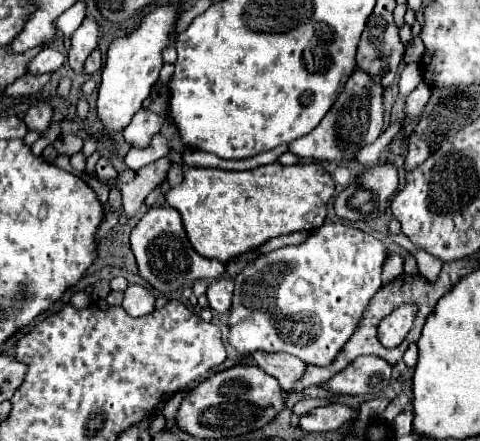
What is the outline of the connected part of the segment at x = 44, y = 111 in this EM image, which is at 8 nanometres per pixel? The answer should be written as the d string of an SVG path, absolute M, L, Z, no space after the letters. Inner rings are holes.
M47 103L31 105L31 107L25 111L25 117L23 117L23 121L27 123L27 127L39 131L41 135L47 133L47 129L49 129L49 125L51 125L51 119L53 119L53 109L51 109Z

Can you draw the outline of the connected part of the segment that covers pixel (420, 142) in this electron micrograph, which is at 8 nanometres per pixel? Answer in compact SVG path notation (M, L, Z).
M409 135L409 143L407 143L407 155L405 155L405 169L413 169L419 163L423 163L429 157L429 143L419 137L419 135Z

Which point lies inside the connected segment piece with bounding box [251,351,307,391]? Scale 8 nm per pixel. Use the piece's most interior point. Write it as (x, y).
(285, 368)

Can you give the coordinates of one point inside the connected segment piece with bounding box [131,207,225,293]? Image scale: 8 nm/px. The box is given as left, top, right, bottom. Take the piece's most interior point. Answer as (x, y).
(164, 258)

